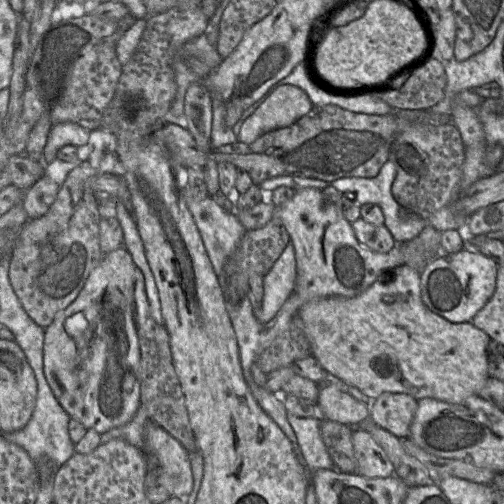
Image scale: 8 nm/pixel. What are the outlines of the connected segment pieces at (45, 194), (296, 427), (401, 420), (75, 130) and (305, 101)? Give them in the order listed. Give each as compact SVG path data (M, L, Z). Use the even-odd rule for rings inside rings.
M43 175L31 188L25 191L22 205L28 220L37 219L49 211L58 195L58 185Z
M287 412L287 420L292 426L303 462L309 472L319 469L335 469L320 433L321 416L302 418Z
M383 393L371 401L370 419L399 439L409 438L418 401L402 393Z
M71 122L53 124L43 151L41 162L48 164L56 159L59 149L71 145L76 148L85 146L90 133L78 124Z
M294 85L277 88L242 125L238 141L253 143L259 136L292 125L313 108L308 95Z

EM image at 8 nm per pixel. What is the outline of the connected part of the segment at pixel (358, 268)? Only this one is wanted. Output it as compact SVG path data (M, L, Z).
M304 188L294 191L294 196L279 207L265 199L251 208L236 209L238 220L247 231L259 229L273 217L279 217L295 249L297 276L294 290L276 316L261 325L260 353L287 329L306 303L328 297L358 296L383 274L405 264L404 255L397 244L387 253L377 253L363 247L356 239L351 224L321 190Z

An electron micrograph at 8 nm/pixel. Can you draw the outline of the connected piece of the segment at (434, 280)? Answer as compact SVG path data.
M473 249L439 257L420 273L421 299L430 311L452 323L471 322L494 294L497 268L496 261Z

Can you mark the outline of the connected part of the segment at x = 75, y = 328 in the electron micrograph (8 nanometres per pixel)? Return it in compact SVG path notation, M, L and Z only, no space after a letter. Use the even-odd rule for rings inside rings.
M123 247L103 255L77 298L44 329L43 371L53 396L70 418L99 434L126 424L140 407L140 347L133 309L135 269Z

